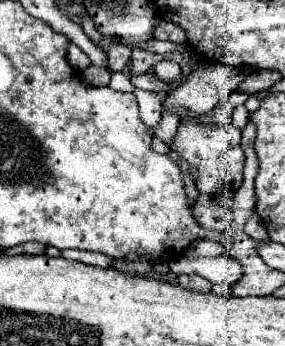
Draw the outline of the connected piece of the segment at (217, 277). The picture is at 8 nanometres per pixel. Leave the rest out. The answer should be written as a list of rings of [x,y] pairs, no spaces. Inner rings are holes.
[[[220,255],[220,257],[178,257],[170,261],[170,271],[180,275],[180,273],[196,273],[206,277],[210,283],[222,283],[234,289],[242,277],[242,265],[230,257],[230,255]]]

